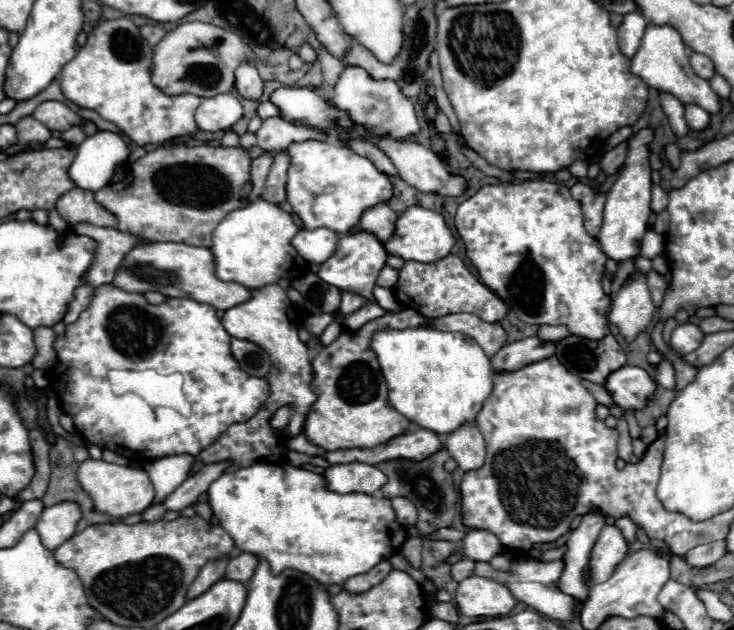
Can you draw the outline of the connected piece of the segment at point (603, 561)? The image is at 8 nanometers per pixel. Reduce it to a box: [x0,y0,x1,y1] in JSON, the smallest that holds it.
[590,524,628,584]

